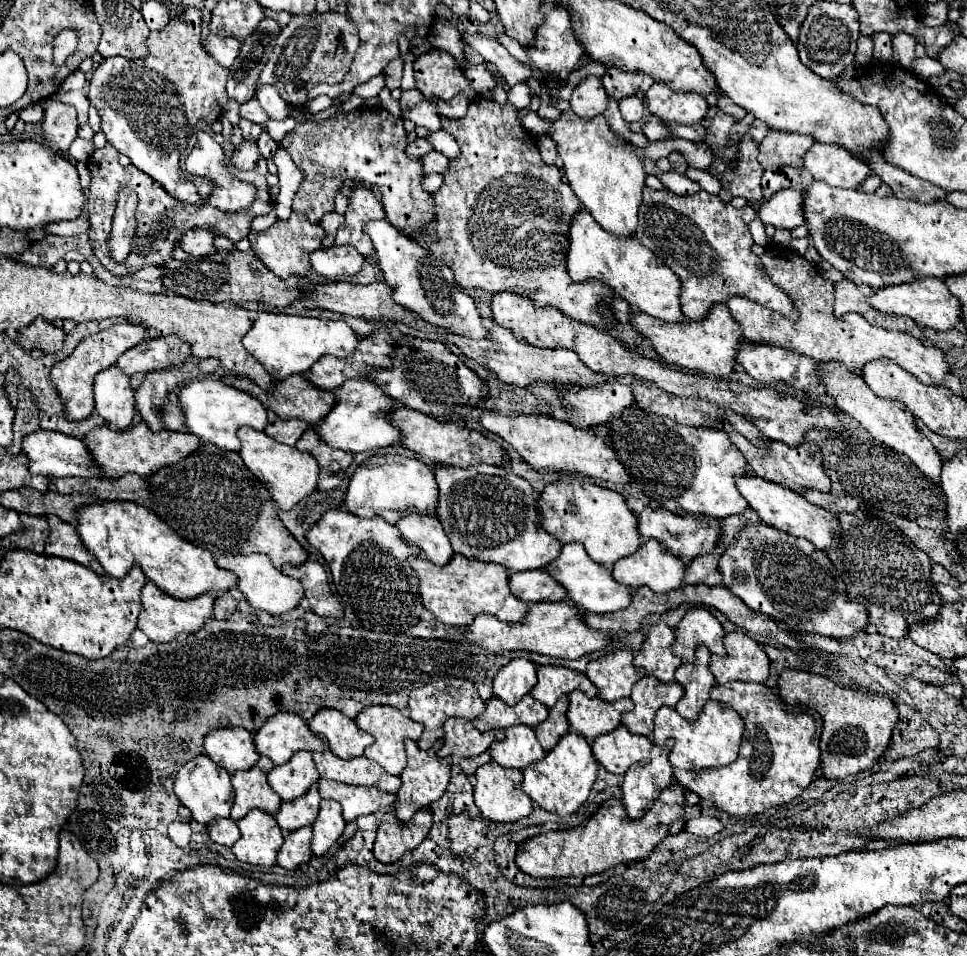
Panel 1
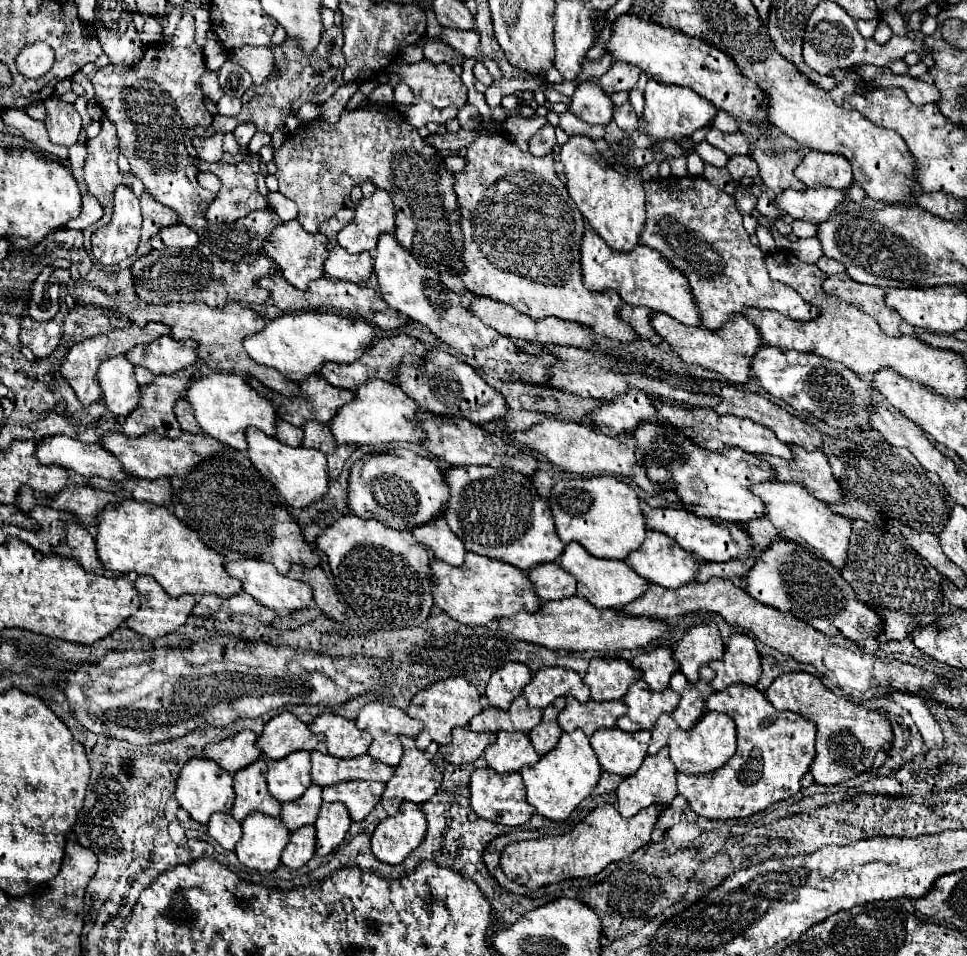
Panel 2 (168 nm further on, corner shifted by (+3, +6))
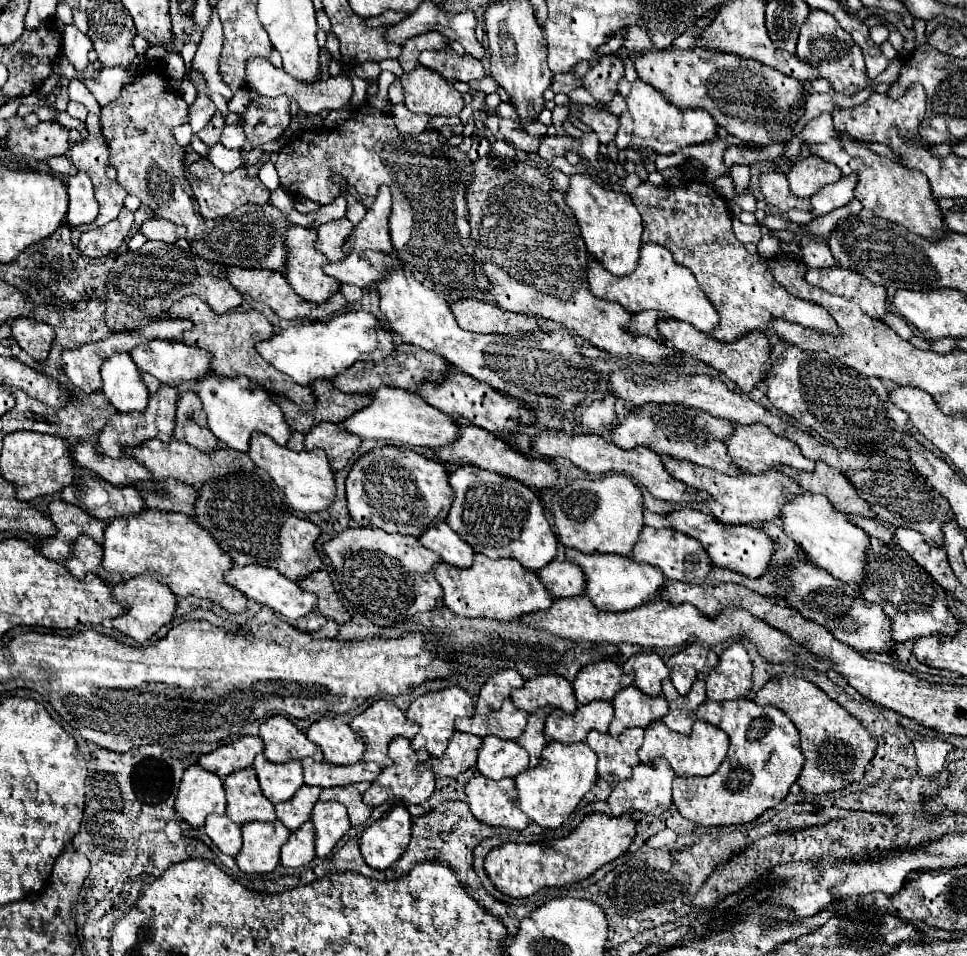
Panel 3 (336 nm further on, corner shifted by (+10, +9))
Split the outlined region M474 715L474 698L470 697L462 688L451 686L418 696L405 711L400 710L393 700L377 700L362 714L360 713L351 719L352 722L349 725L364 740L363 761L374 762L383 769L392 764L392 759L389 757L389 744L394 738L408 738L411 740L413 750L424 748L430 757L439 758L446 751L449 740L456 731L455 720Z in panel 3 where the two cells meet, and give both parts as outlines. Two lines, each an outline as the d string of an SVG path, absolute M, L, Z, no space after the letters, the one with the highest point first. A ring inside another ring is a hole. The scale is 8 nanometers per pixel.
M451 686L442 690L427 692L423 696L418 696L405 710L405 715L411 722L417 722L420 730L411 740L413 750L426 750L430 757L442 757L446 751L449 740L453 736L455 720L457 718L469 718L475 715L474 698L470 697L466 691L458 686Z
M377 700L362 714L358 714L349 724L362 737L365 744L363 761L374 762L382 769L391 766L389 744L397 737L413 740L420 727L411 722L393 700Z

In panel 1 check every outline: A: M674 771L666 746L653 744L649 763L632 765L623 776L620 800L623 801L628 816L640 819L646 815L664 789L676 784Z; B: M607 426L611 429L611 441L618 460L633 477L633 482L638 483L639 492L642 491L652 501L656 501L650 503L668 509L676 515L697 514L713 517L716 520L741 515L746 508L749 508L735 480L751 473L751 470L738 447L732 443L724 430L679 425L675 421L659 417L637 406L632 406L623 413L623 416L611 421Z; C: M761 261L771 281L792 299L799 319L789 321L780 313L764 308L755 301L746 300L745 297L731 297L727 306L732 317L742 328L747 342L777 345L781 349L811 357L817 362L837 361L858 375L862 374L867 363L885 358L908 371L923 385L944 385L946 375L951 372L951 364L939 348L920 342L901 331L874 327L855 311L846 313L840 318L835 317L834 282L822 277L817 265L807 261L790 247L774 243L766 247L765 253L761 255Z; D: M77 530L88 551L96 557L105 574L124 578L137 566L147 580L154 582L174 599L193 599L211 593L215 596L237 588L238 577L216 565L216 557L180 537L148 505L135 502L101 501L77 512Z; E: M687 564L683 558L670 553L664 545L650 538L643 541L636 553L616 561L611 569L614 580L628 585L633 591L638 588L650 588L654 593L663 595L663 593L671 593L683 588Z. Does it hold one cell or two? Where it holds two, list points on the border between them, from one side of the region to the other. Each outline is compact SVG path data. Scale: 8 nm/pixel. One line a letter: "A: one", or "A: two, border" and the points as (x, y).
A: one
B: one
C: one
D: one
E: one

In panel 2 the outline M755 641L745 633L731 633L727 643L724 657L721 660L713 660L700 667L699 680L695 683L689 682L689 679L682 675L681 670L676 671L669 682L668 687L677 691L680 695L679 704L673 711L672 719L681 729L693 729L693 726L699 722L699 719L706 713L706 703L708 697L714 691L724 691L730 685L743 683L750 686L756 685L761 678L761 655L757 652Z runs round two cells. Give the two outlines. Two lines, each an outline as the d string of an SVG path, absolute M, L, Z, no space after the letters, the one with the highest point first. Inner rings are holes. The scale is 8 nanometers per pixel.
M731 633L724 657L709 662L714 671L711 687L714 691L724 691L730 685L743 683L756 685L761 678L761 655L755 641L745 633Z
M709 664L700 667L698 673L699 680L691 683L682 675L681 670L676 671L668 685L680 695L680 701L673 711L672 719L681 729L693 729L693 726L699 722L706 713L707 699L714 690L711 687L714 671Z

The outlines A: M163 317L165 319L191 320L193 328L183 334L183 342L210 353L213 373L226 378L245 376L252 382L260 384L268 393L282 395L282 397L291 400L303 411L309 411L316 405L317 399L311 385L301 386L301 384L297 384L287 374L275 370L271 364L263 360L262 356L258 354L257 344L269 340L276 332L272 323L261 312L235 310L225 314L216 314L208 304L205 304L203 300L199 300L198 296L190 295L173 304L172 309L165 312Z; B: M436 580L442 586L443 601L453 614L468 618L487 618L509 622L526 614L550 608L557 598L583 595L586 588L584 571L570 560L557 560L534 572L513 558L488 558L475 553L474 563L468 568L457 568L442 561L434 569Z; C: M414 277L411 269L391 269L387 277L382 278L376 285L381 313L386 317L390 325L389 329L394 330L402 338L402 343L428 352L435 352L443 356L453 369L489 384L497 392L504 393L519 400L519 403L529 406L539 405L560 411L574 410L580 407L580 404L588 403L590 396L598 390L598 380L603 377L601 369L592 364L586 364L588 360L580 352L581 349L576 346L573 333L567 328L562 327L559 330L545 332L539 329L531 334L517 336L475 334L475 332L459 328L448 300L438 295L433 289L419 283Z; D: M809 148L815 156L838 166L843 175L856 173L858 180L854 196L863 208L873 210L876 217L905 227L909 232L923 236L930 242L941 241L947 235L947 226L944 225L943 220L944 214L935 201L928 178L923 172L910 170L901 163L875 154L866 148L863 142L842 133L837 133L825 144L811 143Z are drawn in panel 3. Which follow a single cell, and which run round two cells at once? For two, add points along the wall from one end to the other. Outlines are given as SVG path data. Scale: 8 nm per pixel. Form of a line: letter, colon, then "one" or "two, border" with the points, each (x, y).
A: one
B: two, border (537, 572), (537, 576), (543, 586), (555, 598)
C: one
D: one

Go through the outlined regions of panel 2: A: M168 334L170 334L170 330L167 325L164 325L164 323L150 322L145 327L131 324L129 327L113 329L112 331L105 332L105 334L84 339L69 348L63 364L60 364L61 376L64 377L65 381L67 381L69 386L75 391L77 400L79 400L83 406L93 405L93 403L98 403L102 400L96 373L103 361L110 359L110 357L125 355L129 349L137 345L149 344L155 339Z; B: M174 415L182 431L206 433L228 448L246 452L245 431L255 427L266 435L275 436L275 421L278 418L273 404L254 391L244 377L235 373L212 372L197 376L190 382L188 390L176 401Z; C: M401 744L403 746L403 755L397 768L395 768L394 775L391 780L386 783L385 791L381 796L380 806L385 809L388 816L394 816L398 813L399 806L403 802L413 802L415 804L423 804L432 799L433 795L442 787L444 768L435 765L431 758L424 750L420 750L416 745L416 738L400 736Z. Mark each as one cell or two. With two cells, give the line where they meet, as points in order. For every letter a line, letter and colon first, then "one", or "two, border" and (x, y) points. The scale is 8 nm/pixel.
A: one
B: two, border (184, 397), (193, 411), (196, 423), (202, 431)
C: one

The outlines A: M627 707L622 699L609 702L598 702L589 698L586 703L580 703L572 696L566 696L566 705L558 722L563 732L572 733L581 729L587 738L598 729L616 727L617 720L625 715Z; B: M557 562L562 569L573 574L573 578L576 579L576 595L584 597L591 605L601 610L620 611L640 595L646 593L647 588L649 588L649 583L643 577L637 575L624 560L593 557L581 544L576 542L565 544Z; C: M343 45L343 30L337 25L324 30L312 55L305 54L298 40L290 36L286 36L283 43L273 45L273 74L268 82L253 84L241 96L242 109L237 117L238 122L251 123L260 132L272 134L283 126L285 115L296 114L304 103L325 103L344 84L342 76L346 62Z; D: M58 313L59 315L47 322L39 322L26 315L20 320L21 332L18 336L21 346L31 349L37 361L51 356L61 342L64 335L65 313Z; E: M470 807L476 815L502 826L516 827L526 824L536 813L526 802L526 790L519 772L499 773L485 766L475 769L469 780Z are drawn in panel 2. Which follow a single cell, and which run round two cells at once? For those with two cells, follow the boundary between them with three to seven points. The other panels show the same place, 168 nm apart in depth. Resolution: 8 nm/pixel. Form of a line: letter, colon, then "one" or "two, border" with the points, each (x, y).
A: one
B: one
C: one
D: one
E: one

